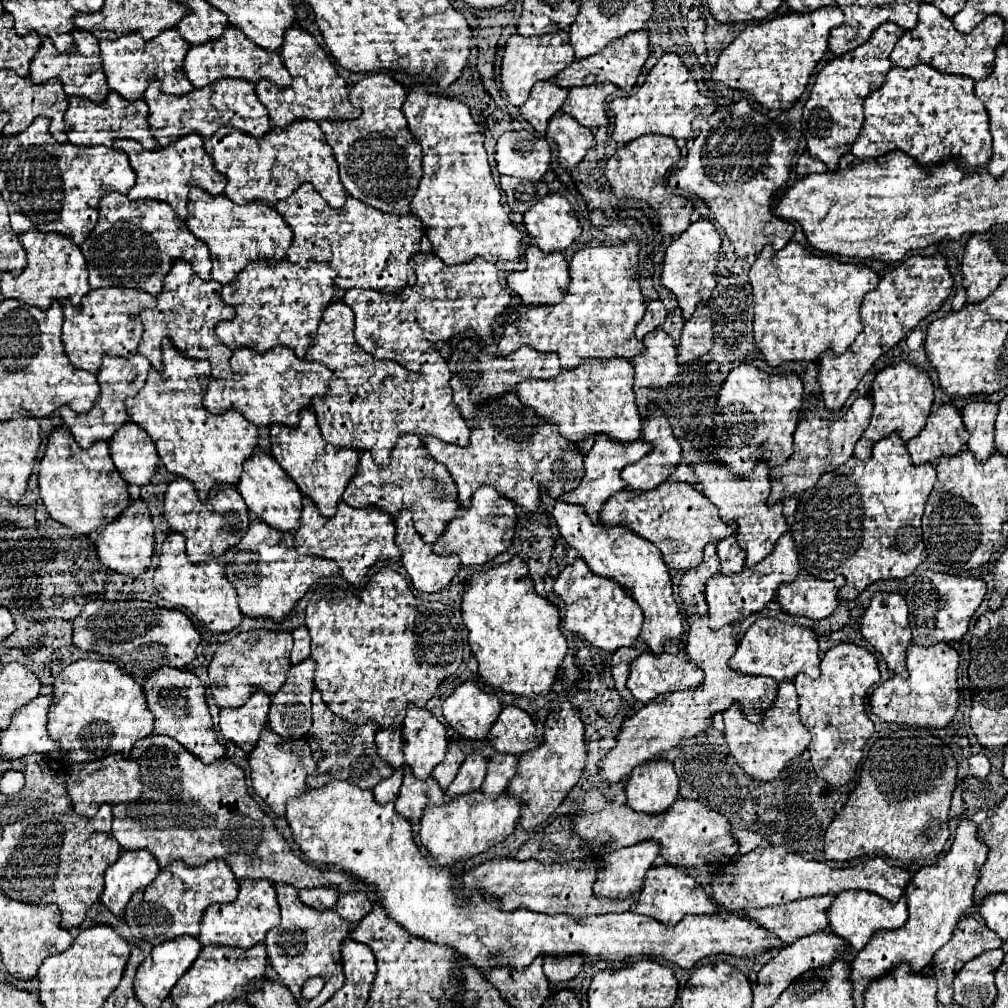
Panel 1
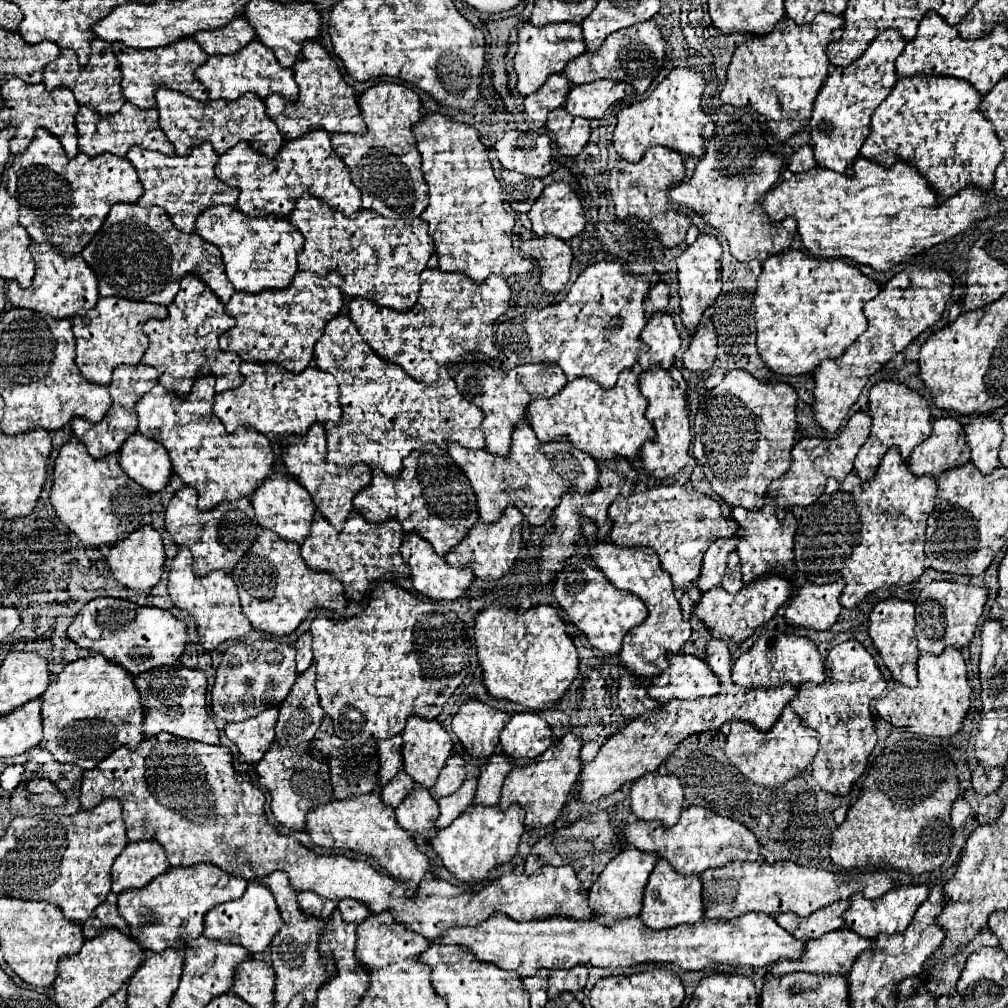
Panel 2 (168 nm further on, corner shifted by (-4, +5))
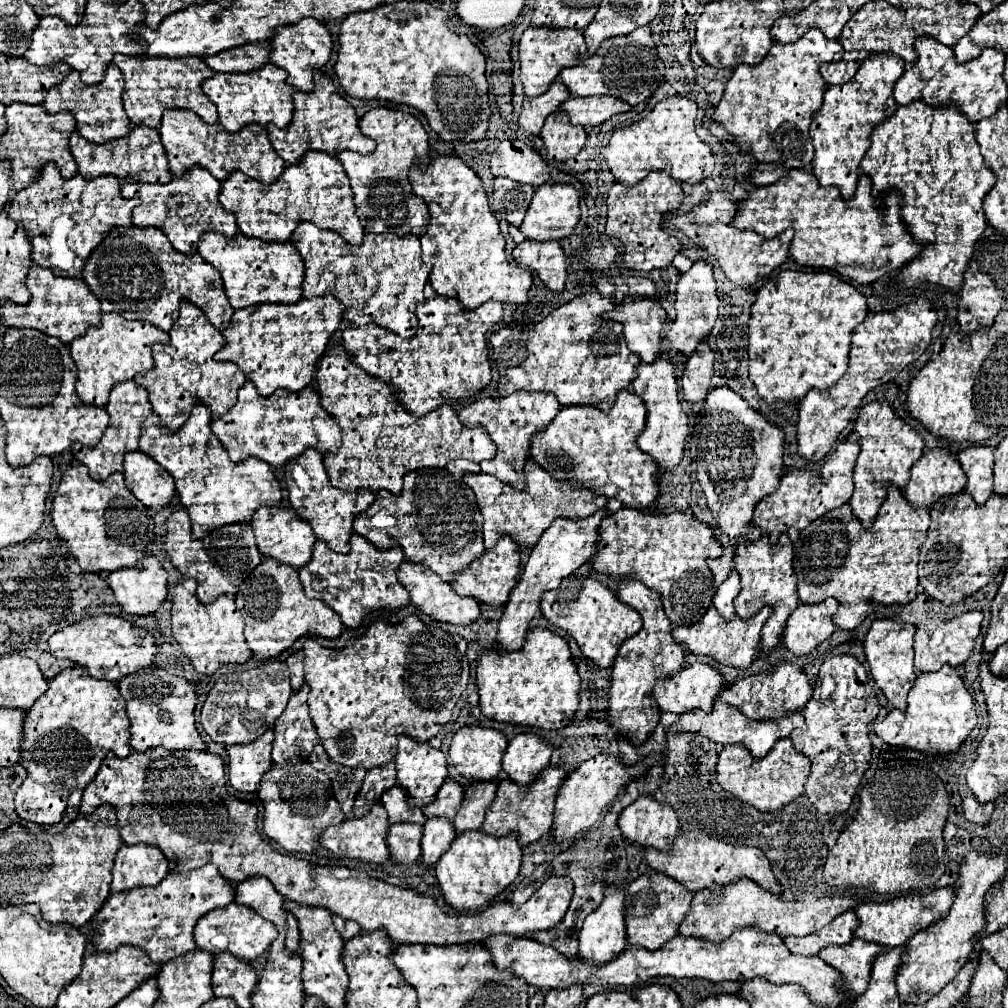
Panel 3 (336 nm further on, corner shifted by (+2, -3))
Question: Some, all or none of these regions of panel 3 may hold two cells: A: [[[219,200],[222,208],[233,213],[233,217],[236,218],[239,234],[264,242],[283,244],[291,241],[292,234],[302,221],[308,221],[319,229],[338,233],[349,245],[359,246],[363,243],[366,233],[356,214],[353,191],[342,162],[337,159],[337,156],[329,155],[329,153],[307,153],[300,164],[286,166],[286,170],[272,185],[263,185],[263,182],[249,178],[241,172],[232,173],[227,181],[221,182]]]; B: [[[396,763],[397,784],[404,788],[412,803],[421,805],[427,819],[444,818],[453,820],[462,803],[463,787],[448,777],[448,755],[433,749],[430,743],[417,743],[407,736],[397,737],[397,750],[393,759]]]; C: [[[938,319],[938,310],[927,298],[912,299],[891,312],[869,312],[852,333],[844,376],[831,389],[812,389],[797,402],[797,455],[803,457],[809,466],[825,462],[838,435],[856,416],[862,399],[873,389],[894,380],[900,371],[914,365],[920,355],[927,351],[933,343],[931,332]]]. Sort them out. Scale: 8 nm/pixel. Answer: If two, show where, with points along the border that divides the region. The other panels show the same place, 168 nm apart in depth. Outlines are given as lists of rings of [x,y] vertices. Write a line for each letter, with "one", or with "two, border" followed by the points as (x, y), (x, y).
A: one
B: two, border (448, 777), (439, 787), (435, 796), (421, 805)
C: one

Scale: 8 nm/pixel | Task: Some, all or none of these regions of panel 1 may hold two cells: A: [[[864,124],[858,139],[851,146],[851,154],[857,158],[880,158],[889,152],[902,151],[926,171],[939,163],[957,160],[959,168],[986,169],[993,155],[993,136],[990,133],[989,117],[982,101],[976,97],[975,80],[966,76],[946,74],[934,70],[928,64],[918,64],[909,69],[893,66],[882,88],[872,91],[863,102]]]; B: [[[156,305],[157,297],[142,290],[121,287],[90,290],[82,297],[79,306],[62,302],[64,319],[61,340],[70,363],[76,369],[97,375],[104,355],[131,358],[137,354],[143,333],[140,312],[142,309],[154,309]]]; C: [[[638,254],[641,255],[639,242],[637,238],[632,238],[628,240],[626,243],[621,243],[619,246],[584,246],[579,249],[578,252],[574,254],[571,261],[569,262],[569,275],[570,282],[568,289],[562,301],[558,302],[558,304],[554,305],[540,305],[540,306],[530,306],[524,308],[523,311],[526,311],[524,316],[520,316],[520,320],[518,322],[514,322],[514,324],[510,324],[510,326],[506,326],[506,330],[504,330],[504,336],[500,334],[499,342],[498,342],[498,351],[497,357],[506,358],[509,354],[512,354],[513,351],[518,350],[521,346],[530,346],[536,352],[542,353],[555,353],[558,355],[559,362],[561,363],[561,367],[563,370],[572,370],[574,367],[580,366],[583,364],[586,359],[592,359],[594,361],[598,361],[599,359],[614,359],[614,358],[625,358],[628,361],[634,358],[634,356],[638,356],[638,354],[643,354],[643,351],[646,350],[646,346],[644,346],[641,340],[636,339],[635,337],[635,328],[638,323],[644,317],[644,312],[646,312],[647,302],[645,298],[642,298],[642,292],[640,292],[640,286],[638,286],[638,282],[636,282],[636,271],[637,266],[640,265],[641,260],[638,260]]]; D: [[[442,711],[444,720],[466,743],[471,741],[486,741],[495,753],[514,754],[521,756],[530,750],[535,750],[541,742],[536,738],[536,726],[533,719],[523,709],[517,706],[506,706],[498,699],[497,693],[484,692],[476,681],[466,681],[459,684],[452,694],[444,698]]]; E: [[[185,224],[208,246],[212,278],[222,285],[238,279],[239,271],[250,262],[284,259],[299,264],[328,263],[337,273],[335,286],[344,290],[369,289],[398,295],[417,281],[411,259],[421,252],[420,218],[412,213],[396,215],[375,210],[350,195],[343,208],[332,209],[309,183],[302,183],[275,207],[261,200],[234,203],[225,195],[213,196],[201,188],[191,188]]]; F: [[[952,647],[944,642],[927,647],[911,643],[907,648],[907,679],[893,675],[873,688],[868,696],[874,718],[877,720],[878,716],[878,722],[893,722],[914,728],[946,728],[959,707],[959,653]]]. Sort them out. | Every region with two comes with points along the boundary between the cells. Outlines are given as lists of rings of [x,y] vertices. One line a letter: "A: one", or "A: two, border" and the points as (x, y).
A: one
B: one
C: one
D: two, border (503, 707), (490, 726), (486, 740)
E: two, border (275, 207), (274, 209), (292, 232), (291, 245), (286, 252), (287, 258)
F: one

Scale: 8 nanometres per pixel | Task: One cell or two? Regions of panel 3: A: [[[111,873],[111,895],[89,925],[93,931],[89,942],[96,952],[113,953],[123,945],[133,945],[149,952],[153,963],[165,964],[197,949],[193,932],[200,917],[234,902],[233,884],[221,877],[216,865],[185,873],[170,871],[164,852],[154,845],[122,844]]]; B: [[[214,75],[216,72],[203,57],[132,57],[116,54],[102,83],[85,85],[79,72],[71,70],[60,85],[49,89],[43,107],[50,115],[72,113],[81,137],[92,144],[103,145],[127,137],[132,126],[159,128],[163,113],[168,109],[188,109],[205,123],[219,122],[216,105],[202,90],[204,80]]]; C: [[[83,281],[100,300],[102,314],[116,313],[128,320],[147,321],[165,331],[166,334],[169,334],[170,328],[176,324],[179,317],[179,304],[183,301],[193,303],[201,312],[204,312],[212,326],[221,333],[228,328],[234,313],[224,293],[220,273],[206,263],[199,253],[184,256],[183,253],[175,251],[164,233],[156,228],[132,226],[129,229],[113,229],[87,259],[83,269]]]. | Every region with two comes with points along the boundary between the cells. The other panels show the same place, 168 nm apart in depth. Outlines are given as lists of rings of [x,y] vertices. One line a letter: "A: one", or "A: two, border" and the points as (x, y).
A: two, border (170, 871), (155, 885), (142, 885), (127, 890), (111, 892)
B: two, border (113, 61), (122, 75), (122, 106), (132, 125)
C: one

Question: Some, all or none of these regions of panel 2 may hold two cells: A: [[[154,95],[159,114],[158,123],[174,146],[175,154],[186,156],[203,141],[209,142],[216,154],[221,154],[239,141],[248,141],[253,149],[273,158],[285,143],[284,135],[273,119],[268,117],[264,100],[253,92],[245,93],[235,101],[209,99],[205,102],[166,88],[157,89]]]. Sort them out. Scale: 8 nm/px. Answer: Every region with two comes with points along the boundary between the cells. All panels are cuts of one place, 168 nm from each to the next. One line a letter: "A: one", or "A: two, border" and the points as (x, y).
A: one

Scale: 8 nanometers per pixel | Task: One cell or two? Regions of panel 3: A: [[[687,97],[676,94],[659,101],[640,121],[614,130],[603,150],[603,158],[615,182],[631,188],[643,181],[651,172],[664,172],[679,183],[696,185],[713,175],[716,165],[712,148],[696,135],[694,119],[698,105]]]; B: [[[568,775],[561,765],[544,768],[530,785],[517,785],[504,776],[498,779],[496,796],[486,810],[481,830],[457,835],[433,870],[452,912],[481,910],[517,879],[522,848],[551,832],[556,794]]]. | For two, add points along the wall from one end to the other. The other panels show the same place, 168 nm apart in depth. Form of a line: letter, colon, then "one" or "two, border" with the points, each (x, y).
A: one
B: two, border (480, 830), (499, 837), (514, 831), (521, 848)

